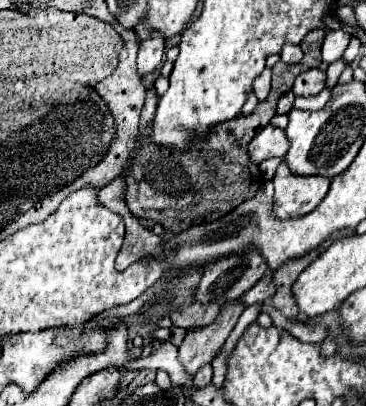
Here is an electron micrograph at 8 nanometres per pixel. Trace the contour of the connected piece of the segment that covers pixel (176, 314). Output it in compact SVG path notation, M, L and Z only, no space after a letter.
M193 302L185 309L172 310L169 315L174 325L190 330L213 323L221 310L219 304Z

